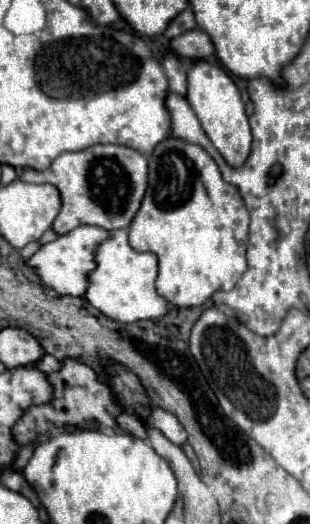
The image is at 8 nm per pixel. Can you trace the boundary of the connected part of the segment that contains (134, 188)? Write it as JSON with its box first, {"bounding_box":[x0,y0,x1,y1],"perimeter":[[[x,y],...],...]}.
{"bounding_box":[16,144,148,236],"perimeter":[[[94,144],[80,152],[60,154],[46,170],[16,168],[16,176],[22,182],[34,184],[48,182],[58,188],[62,208],[52,224],[52,230],[58,236],[68,234],[78,226],[98,226],[104,230],[118,230],[130,226],[132,218],[136,216],[142,204],[142,196],[148,186],[148,160],[128,146]]]}

